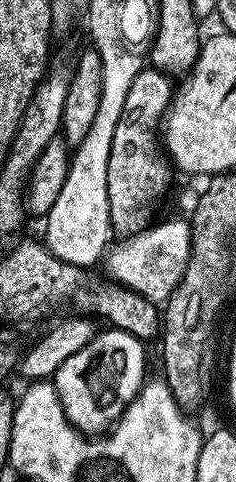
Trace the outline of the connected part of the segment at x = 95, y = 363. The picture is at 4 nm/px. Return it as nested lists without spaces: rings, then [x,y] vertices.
[[[106,328],[103,334],[102,331],[95,333],[94,339],[88,344],[84,344],[84,348],[80,348],[80,352],[76,352],[76,356],[68,356],[68,360],[64,360],[64,364],[60,364],[52,381],[58,390],[68,420],[80,433],[87,436],[101,436],[107,433],[110,427],[118,421],[118,417],[125,412],[126,405],[142,389],[144,379],[147,377],[147,375],[145,376],[146,350],[142,346],[145,346],[143,339],[123,330]]]

